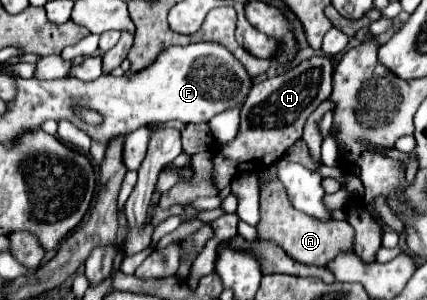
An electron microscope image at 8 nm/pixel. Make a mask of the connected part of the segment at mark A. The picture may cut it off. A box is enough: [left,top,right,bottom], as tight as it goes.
[259,178,351,267]

